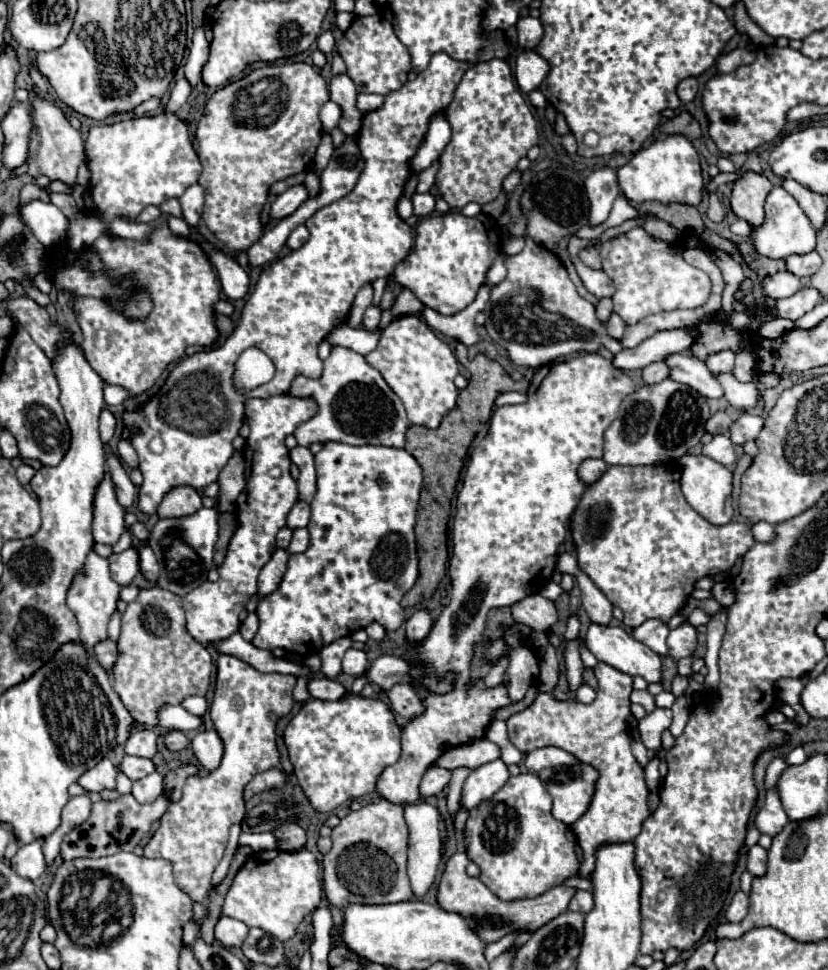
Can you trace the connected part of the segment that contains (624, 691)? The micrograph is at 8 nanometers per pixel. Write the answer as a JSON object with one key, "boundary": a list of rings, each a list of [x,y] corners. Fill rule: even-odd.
{"boundary":[[[605,663],[597,665],[595,675],[599,681],[599,693],[593,703],[583,705],[573,701],[555,701],[551,693],[539,693],[527,709],[507,719],[511,743],[519,751],[529,753],[539,747],[555,745],[579,761],[585,761],[599,769],[597,789],[589,811],[571,825],[585,857],[579,869],[581,877],[589,875],[595,869],[595,853],[601,845],[625,841],[633,843],[641,831],[641,823],[649,817],[649,789],[645,785],[645,773],[631,753],[631,737],[627,731],[627,717],[631,715],[629,693],[633,689],[633,679]]]}

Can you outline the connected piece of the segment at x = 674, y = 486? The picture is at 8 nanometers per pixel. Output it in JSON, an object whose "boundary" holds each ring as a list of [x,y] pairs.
{"boundary":[[[657,463],[645,469],[609,467],[599,481],[589,485],[585,497],[581,497],[571,517],[579,569],[593,579],[593,583],[609,597],[613,605],[621,607],[625,613],[623,623],[631,629],[649,617],[667,623],[667,619],[679,613],[679,609],[685,605],[697,579],[729,571],[735,561],[755,543],[749,525],[729,523],[717,527],[693,511],[693,507],[685,501],[675,475],[679,475],[679,471],[673,463]]]}

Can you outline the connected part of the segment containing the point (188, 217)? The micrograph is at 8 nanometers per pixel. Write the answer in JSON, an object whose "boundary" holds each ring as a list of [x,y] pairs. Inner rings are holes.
{"boundary":[[[193,183],[181,197],[181,209],[183,209],[183,219],[189,227],[197,227],[201,219],[201,209],[203,209],[203,187],[199,183]]]}

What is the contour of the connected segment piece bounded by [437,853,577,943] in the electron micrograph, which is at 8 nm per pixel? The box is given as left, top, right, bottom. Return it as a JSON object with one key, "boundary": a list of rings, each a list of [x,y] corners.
{"boundary":[[[455,853],[453,857],[447,859],[445,863],[445,871],[441,875],[441,883],[437,889],[437,903],[445,909],[445,911],[455,911],[461,913],[463,917],[469,919],[469,923],[473,925],[473,929],[477,929],[479,937],[485,943],[493,943],[499,937],[515,931],[515,929],[529,929],[535,931],[539,927],[543,927],[545,923],[549,923],[551,919],[555,919],[557,915],[561,915],[563,911],[567,911],[567,905],[571,901],[571,897],[577,893],[575,889],[565,889],[565,887],[553,887],[547,893],[543,893],[541,897],[535,899],[519,899],[519,901],[501,901],[499,897],[495,897],[485,883],[481,883],[479,879],[473,879],[465,873],[467,867],[467,855],[465,853]]]}

